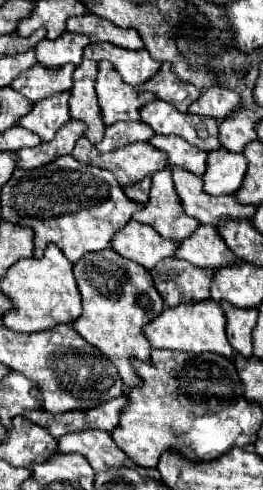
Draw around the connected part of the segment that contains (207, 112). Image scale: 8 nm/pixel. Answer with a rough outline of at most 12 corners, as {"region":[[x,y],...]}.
{"region":[[209,87],[189,113],[227,119],[241,97],[225,87]]}

